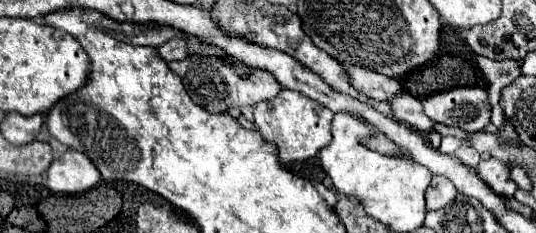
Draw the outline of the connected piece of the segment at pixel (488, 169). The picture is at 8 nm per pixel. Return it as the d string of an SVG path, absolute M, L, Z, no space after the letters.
M487 159L487 161L481 161L479 165L477 165L477 171L479 171L479 175L495 189L495 191L499 191L501 195L505 195L505 197L513 197L513 193L515 193L515 189L517 189L517 185L515 185L515 181L511 181L511 177L509 177L509 165L505 165L505 163L501 163L499 159Z

